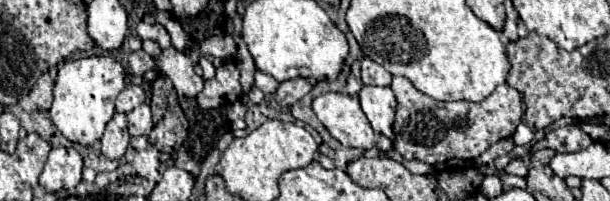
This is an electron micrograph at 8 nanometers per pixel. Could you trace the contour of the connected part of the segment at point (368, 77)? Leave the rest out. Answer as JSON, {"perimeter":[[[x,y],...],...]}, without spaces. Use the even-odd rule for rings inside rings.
{"perimeter":[[[363,58],[361,60],[361,78],[363,84],[375,84],[375,86],[389,86],[391,84],[391,74],[377,62],[373,62],[371,58]]]}

